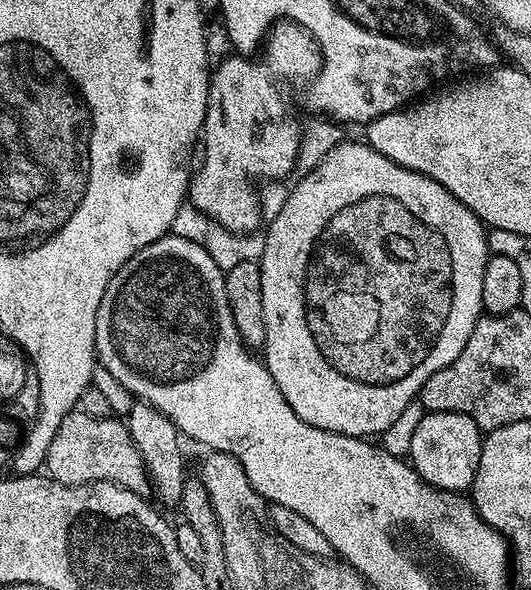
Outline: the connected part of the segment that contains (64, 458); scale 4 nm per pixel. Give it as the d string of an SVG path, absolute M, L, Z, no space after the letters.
M80 411L69 413L67 419L59 423L55 439L51 439L51 447L45 456L43 469L54 481L64 485L114 481L144 498L148 498L151 493L149 472L145 470L145 464L139 455L139 447L135 447L124 420L113 415L92 417Z

